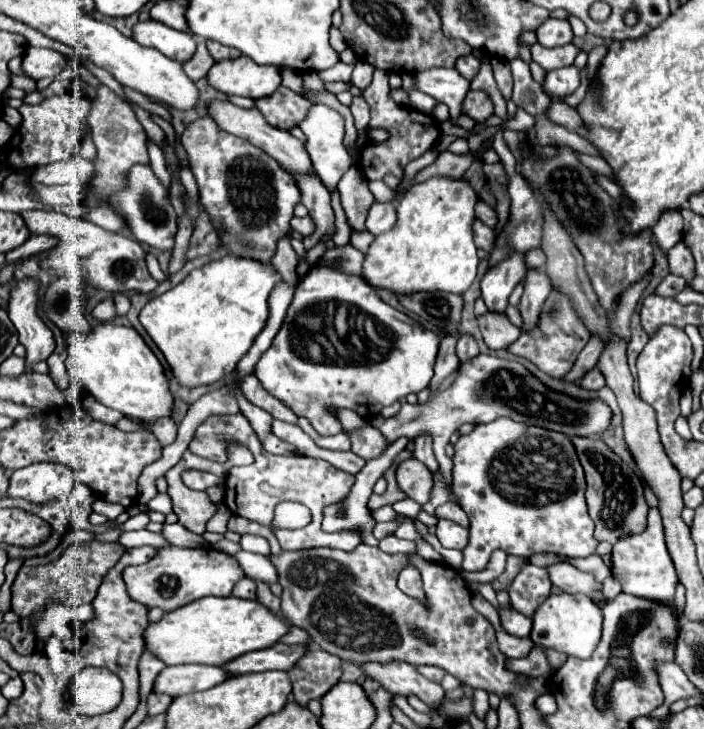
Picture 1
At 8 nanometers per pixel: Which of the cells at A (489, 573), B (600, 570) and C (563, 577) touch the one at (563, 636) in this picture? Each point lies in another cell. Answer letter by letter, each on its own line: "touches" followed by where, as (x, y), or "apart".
A: apart
B: apart
C: touches (580, 593)

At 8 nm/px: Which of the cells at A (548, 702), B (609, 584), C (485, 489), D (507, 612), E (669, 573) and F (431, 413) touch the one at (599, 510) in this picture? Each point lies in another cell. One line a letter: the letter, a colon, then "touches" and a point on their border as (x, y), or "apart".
A: apart
B: apart
C: touches (585, 490)
D: apart
E: touches (636, 533)
F: touches (585, 436)

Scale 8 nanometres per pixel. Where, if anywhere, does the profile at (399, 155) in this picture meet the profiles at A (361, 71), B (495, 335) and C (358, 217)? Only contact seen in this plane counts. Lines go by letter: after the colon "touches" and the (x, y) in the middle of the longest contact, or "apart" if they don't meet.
A: touches (370, 82)
B: apart
C: touches (361, 170)

